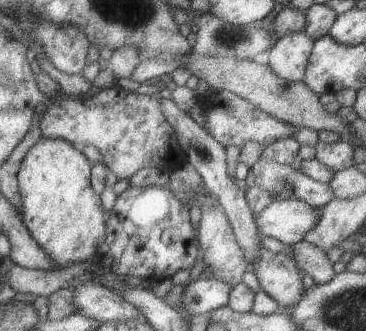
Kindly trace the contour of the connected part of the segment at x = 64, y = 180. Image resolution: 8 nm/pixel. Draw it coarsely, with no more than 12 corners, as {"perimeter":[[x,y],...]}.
{"perimeter":[[42,136],[17,173],[22,221],[60,267],[107,215],[86,153]]}

